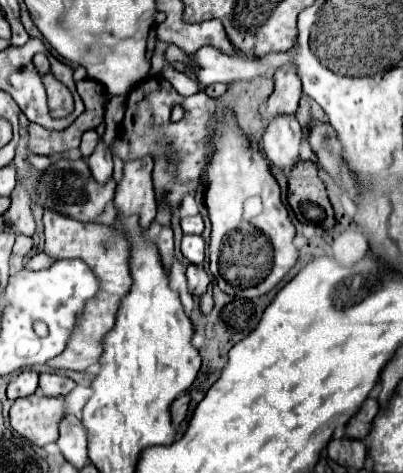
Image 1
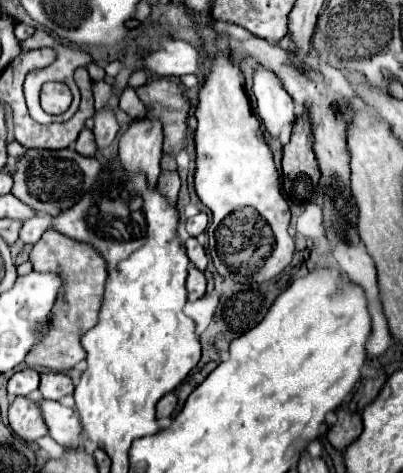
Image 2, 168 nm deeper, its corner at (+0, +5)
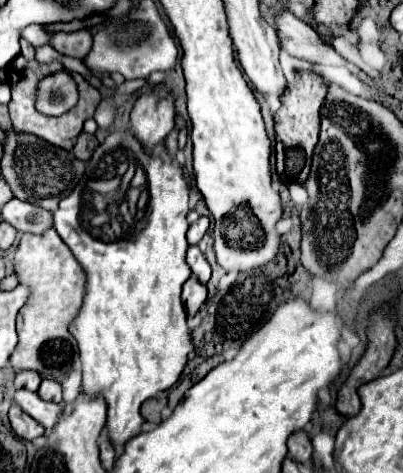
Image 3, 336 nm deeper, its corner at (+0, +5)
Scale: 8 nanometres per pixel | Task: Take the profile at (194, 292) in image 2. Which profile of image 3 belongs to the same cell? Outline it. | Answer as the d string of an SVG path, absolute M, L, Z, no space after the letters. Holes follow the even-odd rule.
M189 278L183 286L183 304L185 304L185 310L187 310L187 316L193 318L199 310L199 306L205 302L207 298L207 288L197 282L197 278Z

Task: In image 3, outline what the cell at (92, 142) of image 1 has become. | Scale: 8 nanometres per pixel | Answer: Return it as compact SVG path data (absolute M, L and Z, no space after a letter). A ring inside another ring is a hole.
M83 132L83 134L79 134L79 138L77 138L75 146L73 146L73 154L75 154L75 158L87 162L97 146L99 146L97 138L95 138L93 134L85 134L85 132Z

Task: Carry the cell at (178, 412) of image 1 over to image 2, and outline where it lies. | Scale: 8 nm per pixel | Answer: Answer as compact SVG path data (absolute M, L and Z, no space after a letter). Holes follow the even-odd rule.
M173 392L165 394L157 404L157 418L171 418L175 408L177 408L177 396Z

